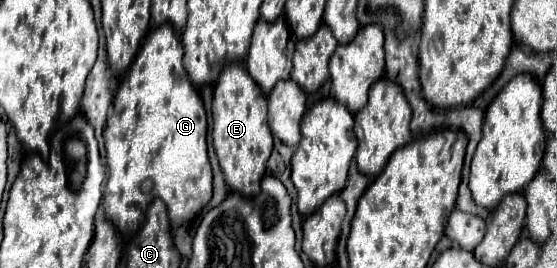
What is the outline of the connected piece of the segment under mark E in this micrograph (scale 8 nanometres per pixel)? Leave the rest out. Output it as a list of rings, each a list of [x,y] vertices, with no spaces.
[[[241,63],[229,65],[221,73],[221,81],[213,93],[213,145],[231,191],[243,197],[261,193],[261,179],[267,169],[267,159],[273,149],[273,135],[267,125],[267,99],[259,93],[255,81]]]

